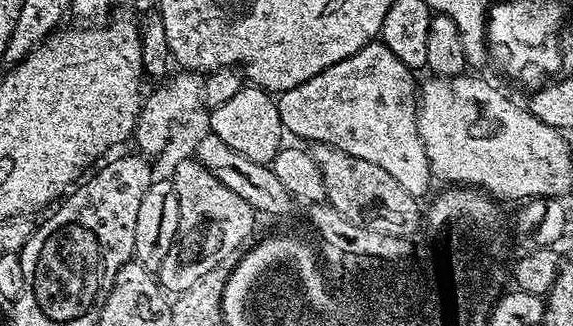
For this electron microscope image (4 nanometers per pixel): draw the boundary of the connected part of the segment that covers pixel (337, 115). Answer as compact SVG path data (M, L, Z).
M374 41L359 49L359 53L303 81L303 85L280 92L277 99L279 117L290 136L309 139L310 144L326 143L335 149L343 149L343 153L351 153L351 157L363 157L363 161L371 161L379 165L379 169L391 173L391 177L395 177L395 181L399 181L407 193L424 197L429 191L433 174L427 161L427 149L423 149L423 137L419 135L419 83L413 80L413 75L414 72L403 65L403 61L399 61L399 57L395 57L385 43Z

